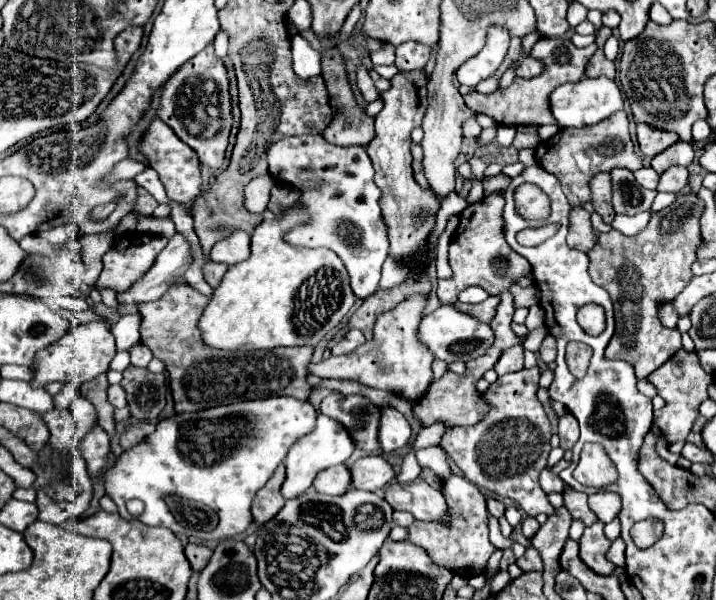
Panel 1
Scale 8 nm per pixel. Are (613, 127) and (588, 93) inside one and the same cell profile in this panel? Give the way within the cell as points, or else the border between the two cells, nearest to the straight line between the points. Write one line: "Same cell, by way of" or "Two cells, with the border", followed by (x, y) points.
Two cells, with the border (560, 130), (570, 128), (583, 128), (591, 125), (596, 125), (597, 123), (600, 123), (601, 121), (608, 119), (613, 113), (623, 110)

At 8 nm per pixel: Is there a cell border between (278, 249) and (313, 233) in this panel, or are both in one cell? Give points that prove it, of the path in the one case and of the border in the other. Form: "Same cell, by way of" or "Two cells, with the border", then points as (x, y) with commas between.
Two cells, with the border (306, 215), (304, 222), (295, 225), (284, 234), (284, 240), (291, 245), (304, 247), (305, 249), (327, 248)

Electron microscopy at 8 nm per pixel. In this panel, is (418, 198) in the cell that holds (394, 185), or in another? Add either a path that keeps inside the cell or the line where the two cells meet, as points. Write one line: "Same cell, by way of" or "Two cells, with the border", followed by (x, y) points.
Same cell, by way of (406, 193)

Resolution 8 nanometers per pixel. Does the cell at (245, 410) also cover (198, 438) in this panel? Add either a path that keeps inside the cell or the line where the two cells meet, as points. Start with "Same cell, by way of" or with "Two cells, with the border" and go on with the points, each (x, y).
Same cell, by way of (221, 429)

